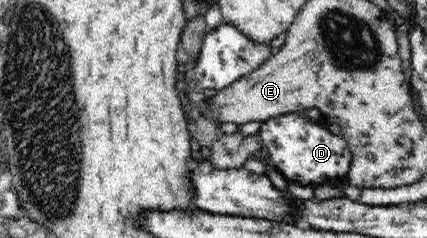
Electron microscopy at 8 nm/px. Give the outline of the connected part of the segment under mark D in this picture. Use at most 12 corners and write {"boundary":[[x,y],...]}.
{"boundary":[[302,113],[263,123],[271,165],[288,182],[346,180],[348,143]]}

